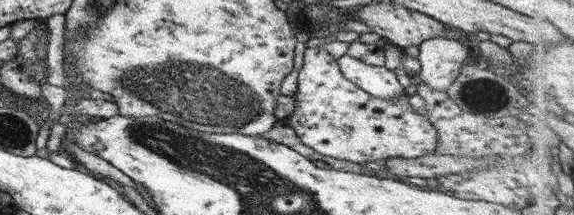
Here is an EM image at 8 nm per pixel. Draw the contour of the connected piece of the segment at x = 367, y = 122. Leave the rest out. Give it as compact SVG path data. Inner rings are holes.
M324 45L309 47L303 51L303 65L296 77L296 91L292 95L293 112L283 122L293 129L303 145L311 147L313 151L317 151L325 157L343 159L343 161L351 161L351 163L367 163L367 161L383 163L390 158L413 159L433 154L438 138L437 132L425 116L413 112L407 102L408 96L406 92L403 92L398 100L373 97L348 79L343 78L336 60L327 53Z

